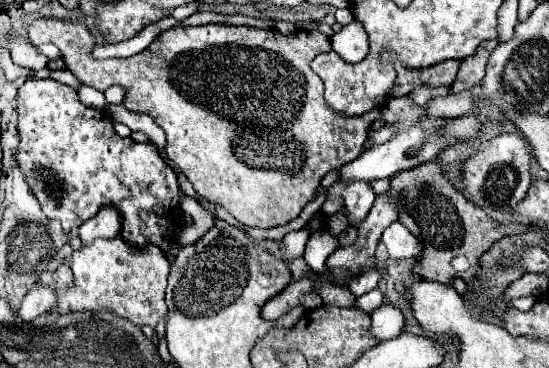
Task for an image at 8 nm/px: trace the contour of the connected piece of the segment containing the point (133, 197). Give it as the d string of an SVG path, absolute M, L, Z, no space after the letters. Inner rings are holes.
M28 78L28 80L18 88L18 114L20 114L20 122L18 122L20 150L18 150L16 162L18 162L20 170L24 172L24 176L26 176L28 184L30 184L34 196L38 198L40 206L42 206L42 210L44 210L44 214L46 214L48 218L58 218L58 220L62 222L62 228L64 228L66 232L70 232L70 230L78 228L82 222L86 222L88 218L96 216L96 212L98 212L102 206L114 204L114 206L122 212L122 238L124 238L128 244L138 246L138 248L142 248L142 246L146 246L146 244L156 244L156 246L160 246L166 254L170 254L170 250L172 250L174 244L172 244L168 238L174 238L176 232L178 232L178 228L174 228L174 222L178 224L176 208L178 208L178 198L182 196L182 192L180 192L180 188L178 188L178 184L176 184L176 174L174 174L174 170L162 160L162 156L160 156L160 152L158 152L158 148L156 148L154 144L150 144L150 142L134 142L132 138L120 138L120 136L114 132L112 118L110 118L110 114L106 114L106 110L96 110L96 108L84 106L84 104L78 100L78 94L76 94L74 88L70 88L70 86L62 84L62 82L56 82L56 80L52 80L52 78L44 78L44 80L42 80L42 78Z

